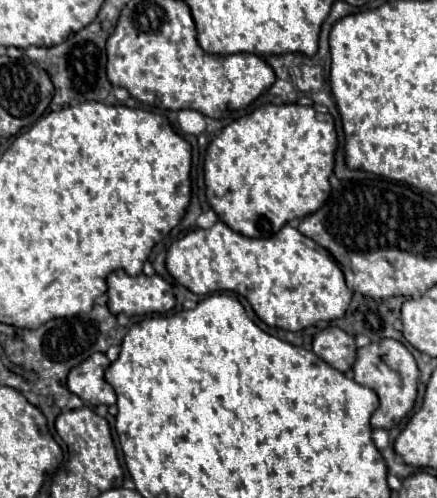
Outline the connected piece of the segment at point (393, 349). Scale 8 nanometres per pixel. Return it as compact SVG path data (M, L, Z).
M382 338L380 342L372 342L364 348L358 348L356 364L354 364L354 380L370 390L374 390L380 398L378 410L372 414L372 428L386 428L400 424L404 416L414 408L418 394L418 366L410 350L392 338Z

